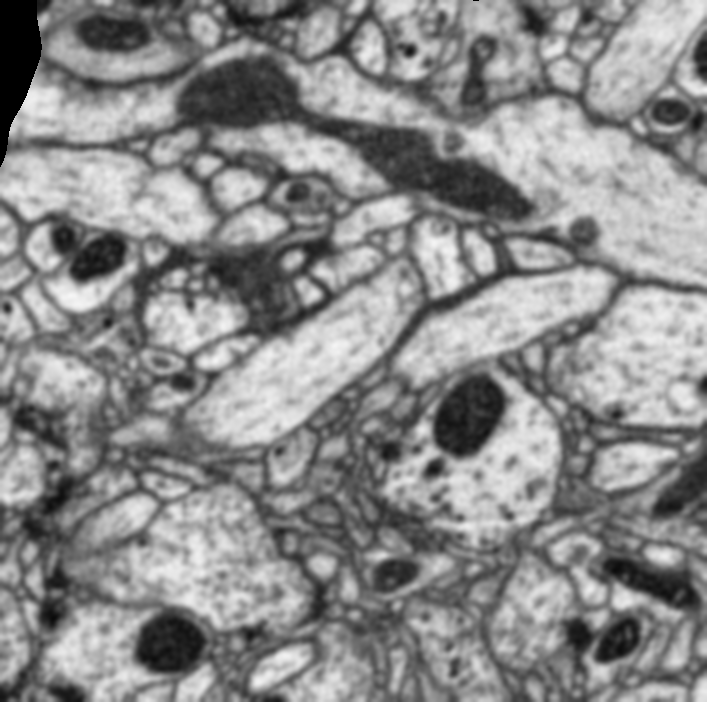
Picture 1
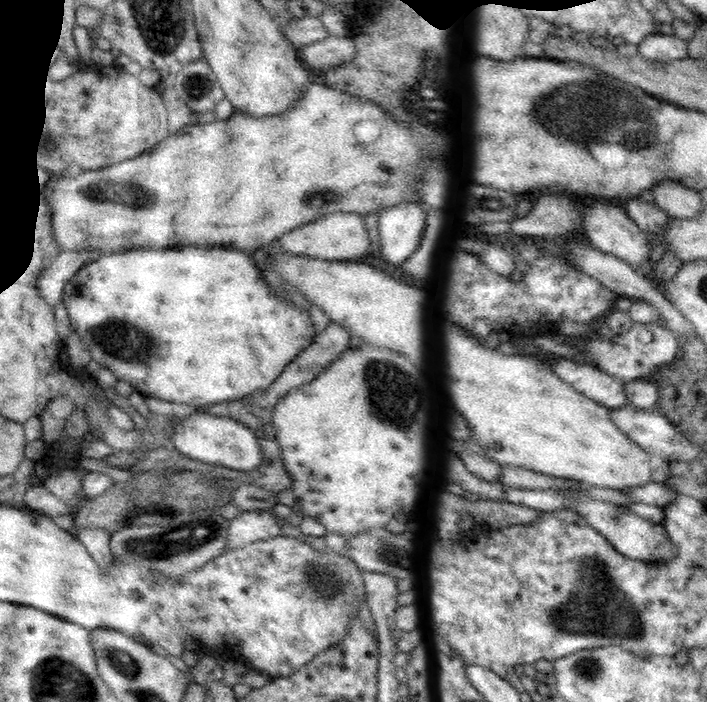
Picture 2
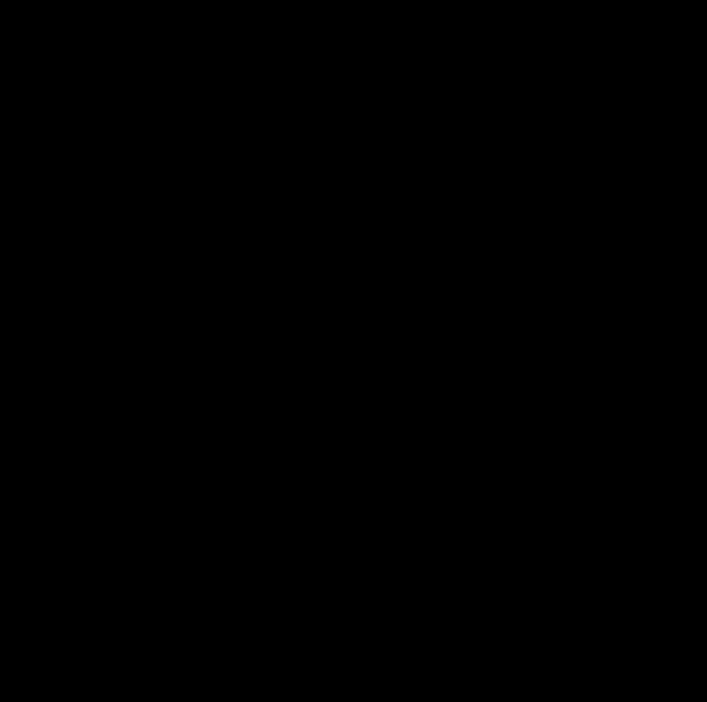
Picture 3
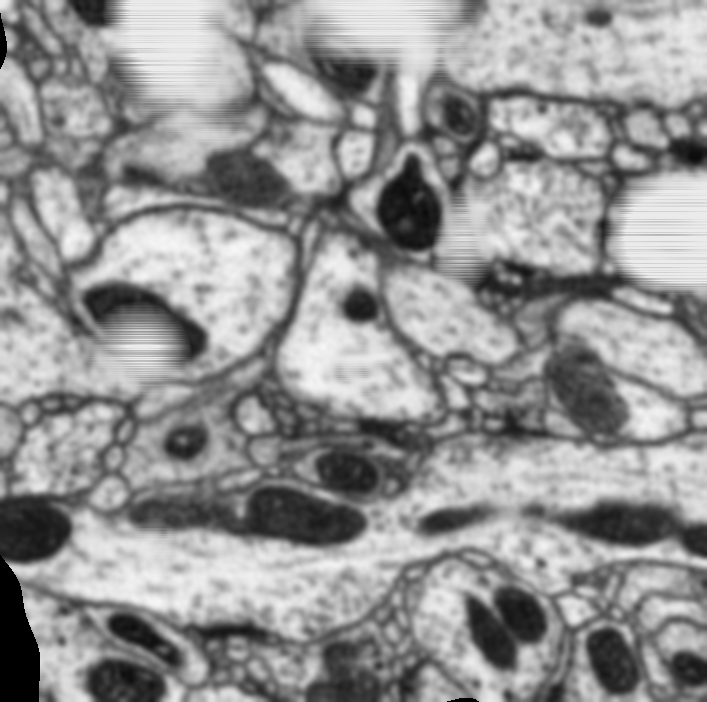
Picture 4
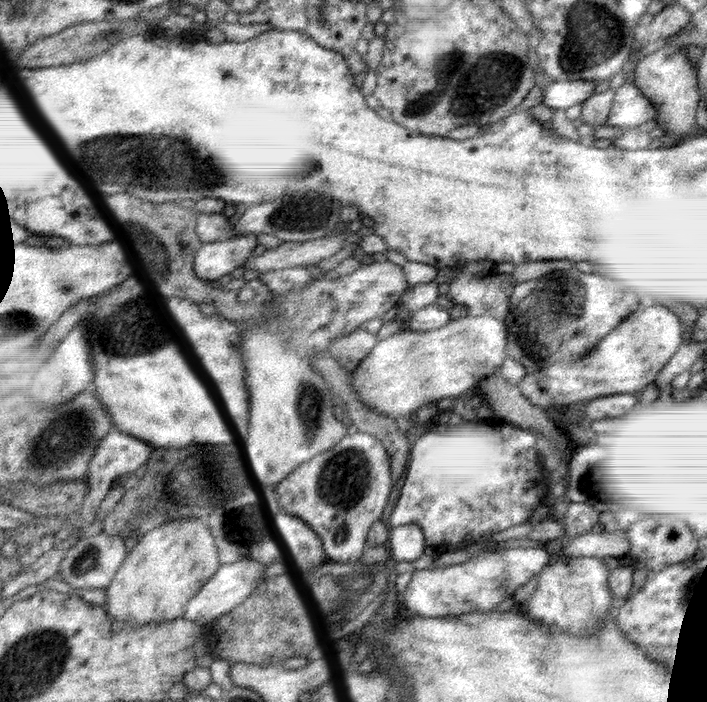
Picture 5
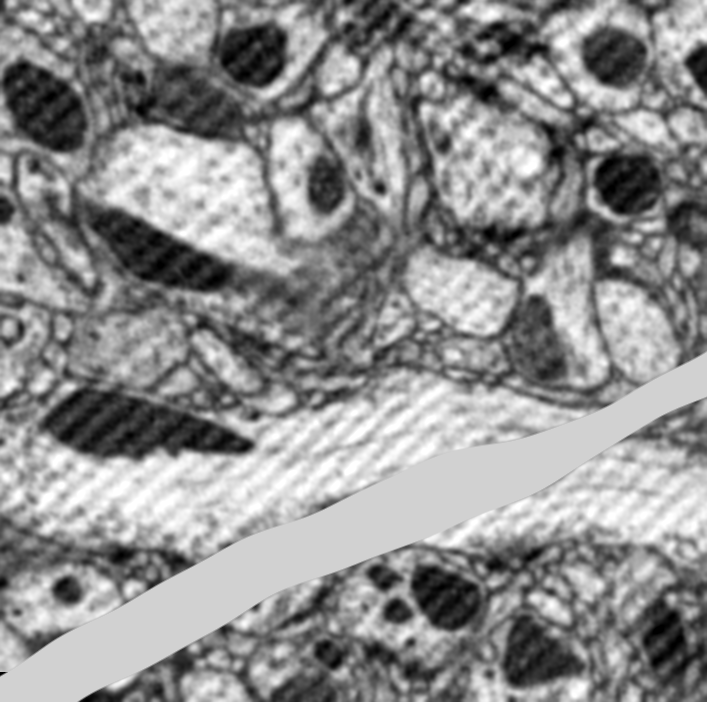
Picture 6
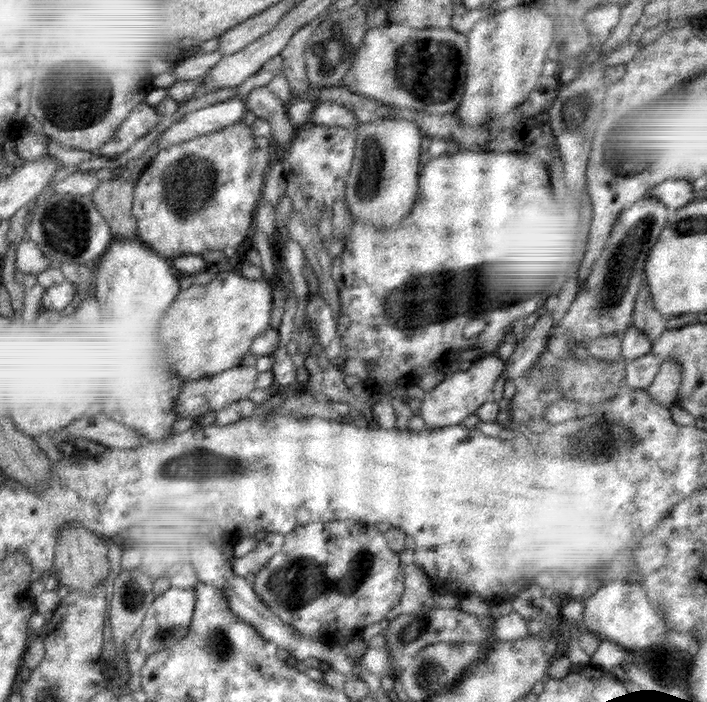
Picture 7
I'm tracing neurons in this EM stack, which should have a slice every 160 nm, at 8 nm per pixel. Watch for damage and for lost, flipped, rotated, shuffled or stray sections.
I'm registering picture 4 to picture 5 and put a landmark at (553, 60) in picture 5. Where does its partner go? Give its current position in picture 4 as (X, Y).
(574, 645)

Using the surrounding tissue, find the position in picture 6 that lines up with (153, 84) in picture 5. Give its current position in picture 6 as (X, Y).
(111, 503)

